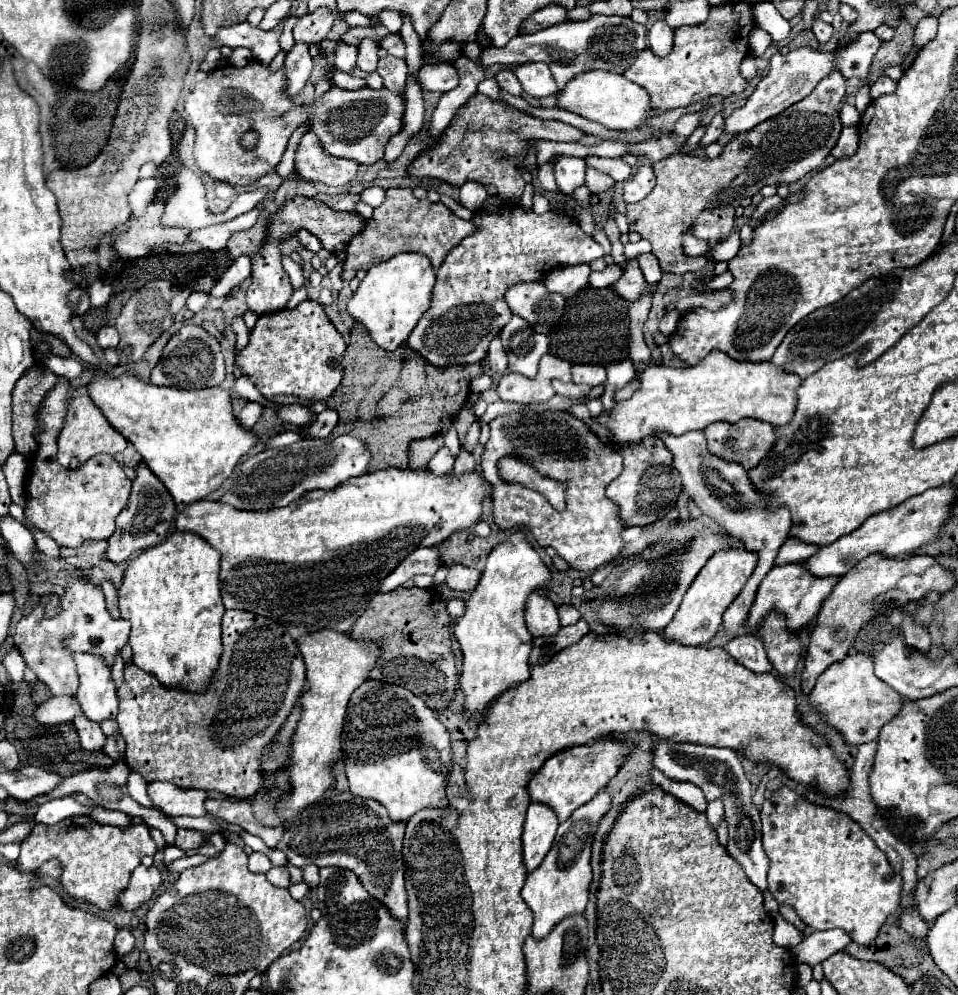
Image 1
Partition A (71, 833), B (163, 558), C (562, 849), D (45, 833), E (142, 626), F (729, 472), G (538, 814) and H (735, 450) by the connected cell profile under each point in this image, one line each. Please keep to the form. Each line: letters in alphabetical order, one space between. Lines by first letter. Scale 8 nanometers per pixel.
A D
B E
C
F
G
H

